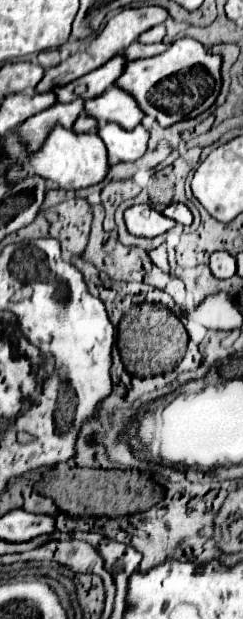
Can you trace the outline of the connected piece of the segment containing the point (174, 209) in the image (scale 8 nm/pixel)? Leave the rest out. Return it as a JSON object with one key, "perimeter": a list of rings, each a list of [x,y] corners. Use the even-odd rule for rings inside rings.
{"perimeter":[[[181,202],[169,204],[169,206],[163,210],[163,214],[165,214],[167,218],[173,218],[173,220],[179,222],[179,224],[191,224],[191,222],[193,222],[191,210],[187,208],[187,204],[181,204]]]}

